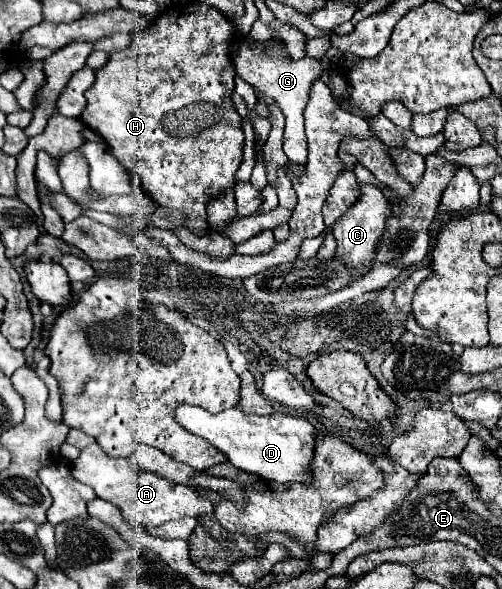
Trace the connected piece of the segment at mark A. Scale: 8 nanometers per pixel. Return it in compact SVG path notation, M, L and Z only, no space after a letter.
M90 444L82 448L78 460L72 464L72 476L78 482L90 486L98 494L98 498L118 506L128 524L160 526L170 518L204 516L204 514L212 514L214 510L210 500L202 498L192 486L176 484L154 472L142 470L140 466L124 458L110 458L98 444Z

